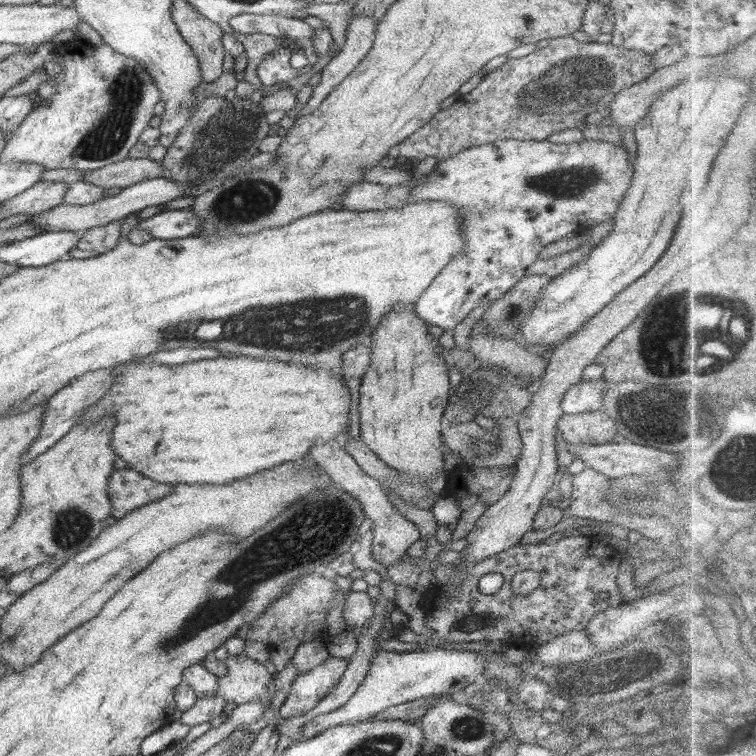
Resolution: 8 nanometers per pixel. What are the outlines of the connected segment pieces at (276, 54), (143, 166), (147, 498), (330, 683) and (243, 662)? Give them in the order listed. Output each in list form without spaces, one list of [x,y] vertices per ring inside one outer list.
[[[274,50],[260,60],[257,75],[267,89],[279,87],[280,83],[289,81],[297,75],[297,69],[290,65],[292,50]]]
[[[128,156],[126,159],[89,170],[82,181],[100,188],[126,188],[133,184],[161,176],[161,162],[146,158]]]
[[[113,470],[107,484],[107,493],[112,503],[111,516],[124,518],[138,507],[165,497],[173,485],[156,482],[134,470]]]
[[[330,656],[328,659],[313,667],[311,670],[297,675],[291,684],[291,690],[286,693],[282,706],[279,709],[279,717],[284,720],[292,718],[292,716],[306,716],[313,708],[332,692],[332,689],[338,684],[342,678],[343,672],[349,663],[350,658],[340,658]]]
[[[245,653],[236,656],[229,654],[223,663],[227,673],[218,677],[217,697],[239,705],[265,698],[269,694],[268,685],[272,675],[266,671],[265,665]]]

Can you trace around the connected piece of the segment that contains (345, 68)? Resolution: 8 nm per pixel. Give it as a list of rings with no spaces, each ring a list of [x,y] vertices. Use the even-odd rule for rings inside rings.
[[[363,16],[350,19],[344,45],[338,55],[322,69],[320,83],[313,88],[303,108],[299,108],[298,116],[317,110],[328,94],[331,94],[332,90],[360,64],[372,47],[377,24],[378,20]]]

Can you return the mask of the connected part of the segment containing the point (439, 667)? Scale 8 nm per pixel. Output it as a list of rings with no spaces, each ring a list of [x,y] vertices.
[[[429,648],[422,651],[391,651],[380,649],[375,653],[367,677],[361,687],[350,697],[350,700],[330,714],[316,716],[307,720],[302,726],[304,739],[312,739],[316,735],[337,725],[356,723],[373,719],[376,714],[384,712],[391,706],[398,706],[413,700],[452,695],[460,692],[465,686],[472,684],[485,671],[485,656],[490,652],[488,648],[478,653],[457,649]]]

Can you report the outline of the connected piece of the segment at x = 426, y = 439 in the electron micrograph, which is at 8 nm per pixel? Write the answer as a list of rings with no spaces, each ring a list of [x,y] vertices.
[[[416,303],[396,307],[380,321],[370,340],[371,364],[360,385],[358,400],[358,416],[360,416],[360,436],[370,450],[392,469],[397,470],[403,478],[400,482],[385,486],[387,493],[396,492],[406,501],[430,496],[435,492],[427,489],[423,482],[443,474],[444,444],[442,442],[440,424],[448,404],[450,392],[449,370],[445,360],[437,352],[438,341],[428,333],[427,326],[416,313]]]

